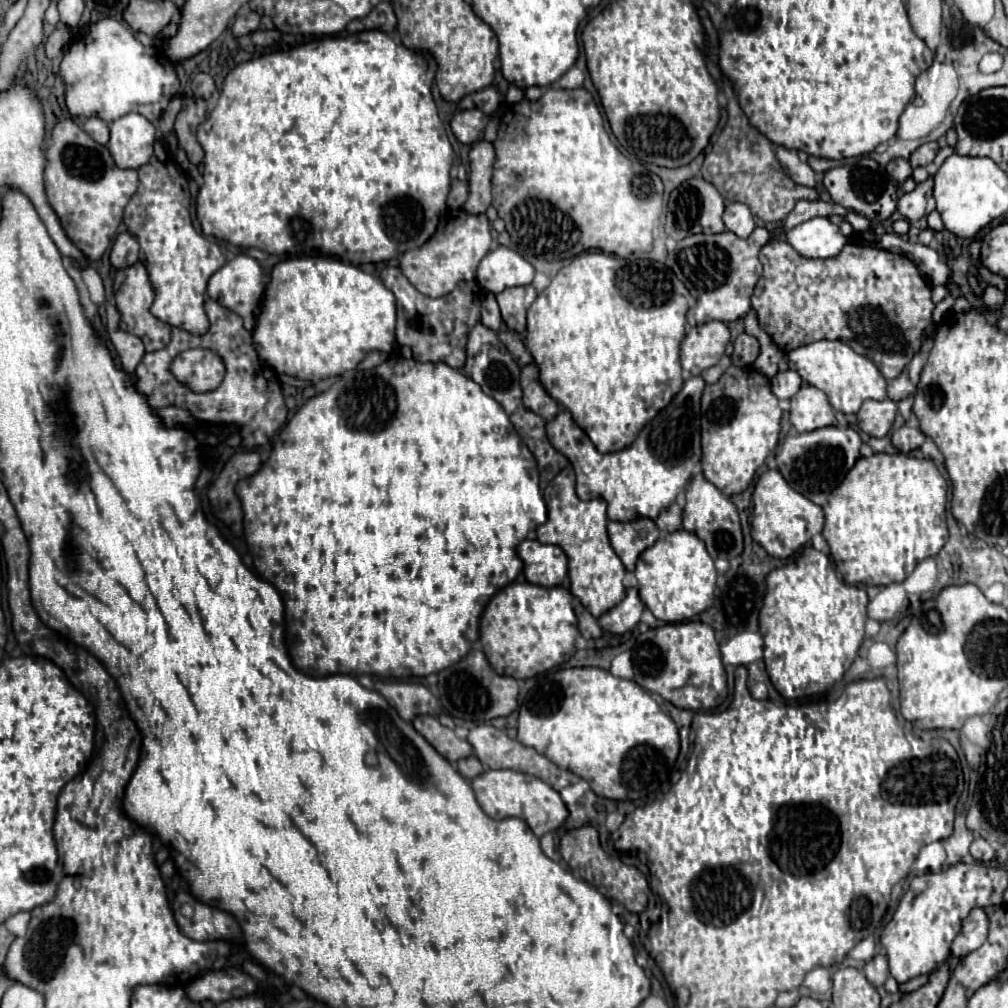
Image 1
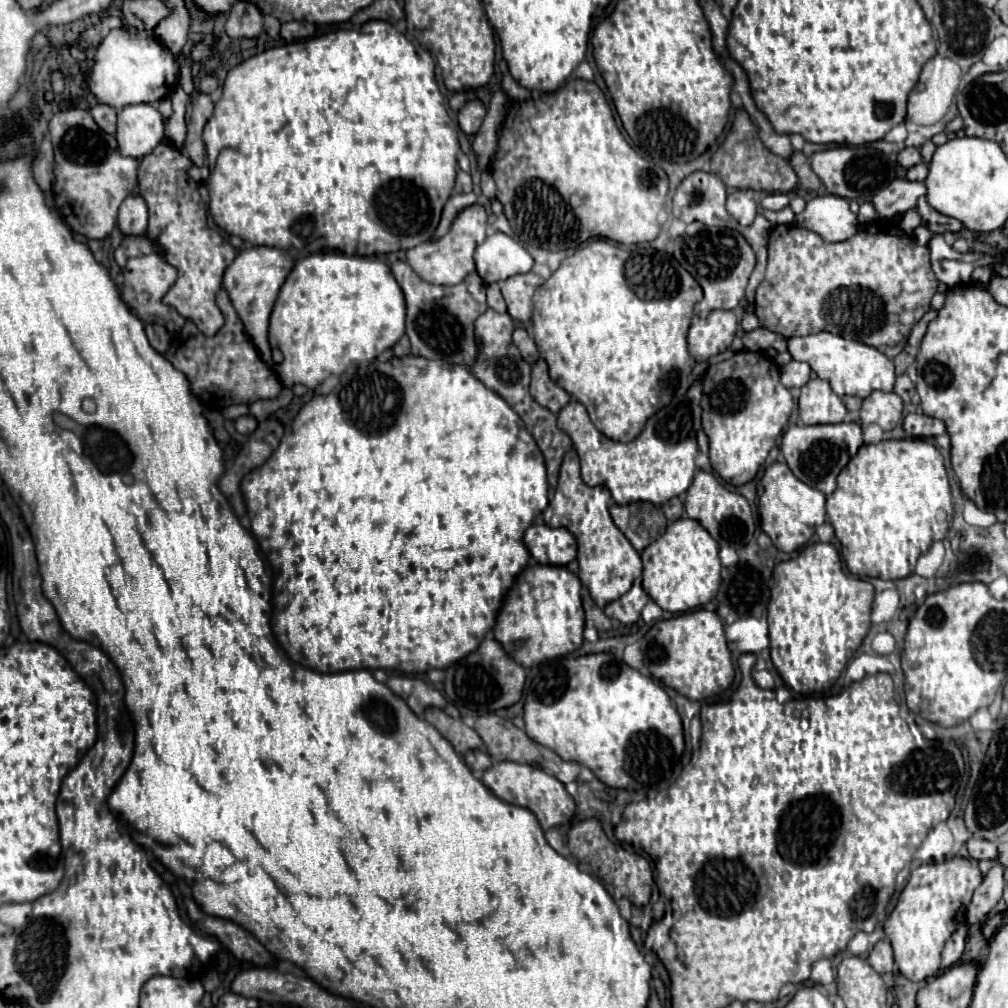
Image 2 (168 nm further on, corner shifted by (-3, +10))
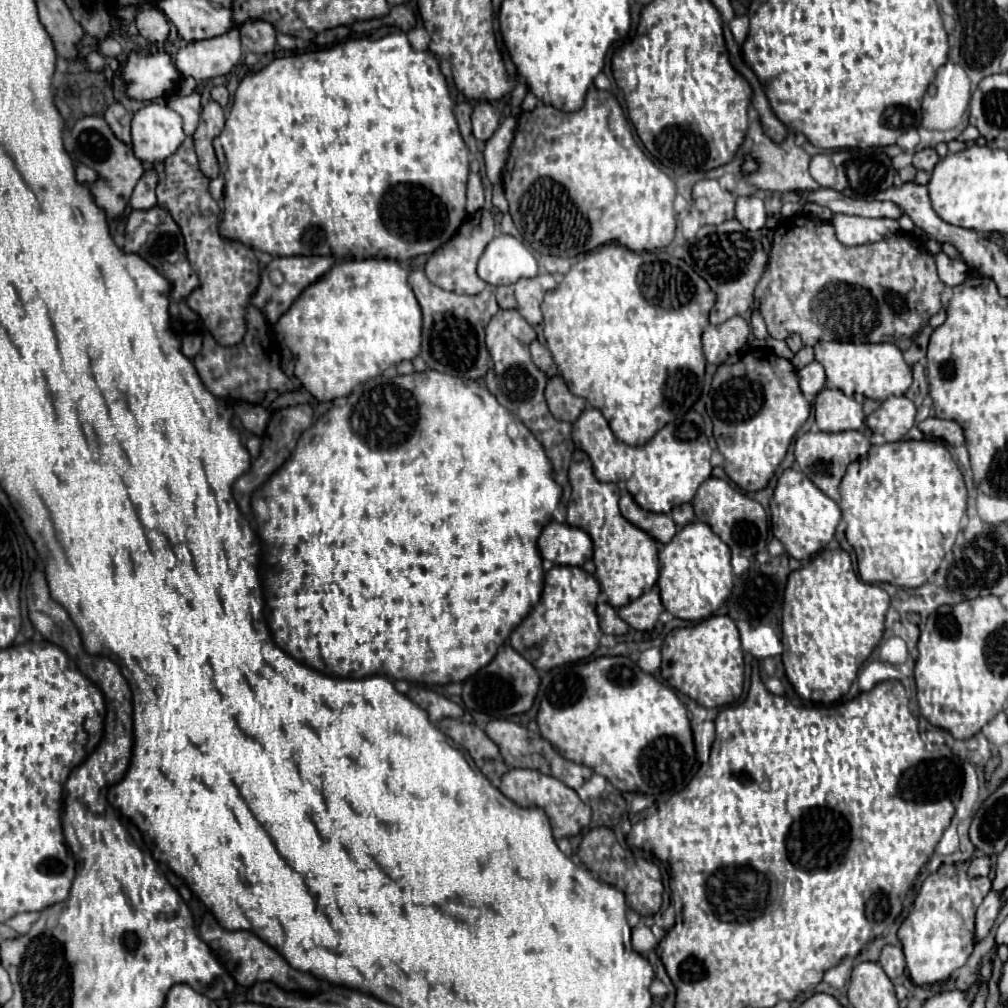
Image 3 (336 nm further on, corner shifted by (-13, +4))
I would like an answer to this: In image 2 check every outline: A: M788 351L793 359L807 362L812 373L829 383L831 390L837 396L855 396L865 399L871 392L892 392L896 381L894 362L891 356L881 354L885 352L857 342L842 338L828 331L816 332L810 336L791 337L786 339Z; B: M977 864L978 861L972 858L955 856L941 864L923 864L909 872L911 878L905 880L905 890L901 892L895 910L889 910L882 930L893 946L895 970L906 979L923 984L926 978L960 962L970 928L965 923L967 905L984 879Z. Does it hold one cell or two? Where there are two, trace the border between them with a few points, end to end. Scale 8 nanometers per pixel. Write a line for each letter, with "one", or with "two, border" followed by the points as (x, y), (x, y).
A: one
B: two, border (964, 922), (952, 932), (942, 947), (939, 965), (941, 971)

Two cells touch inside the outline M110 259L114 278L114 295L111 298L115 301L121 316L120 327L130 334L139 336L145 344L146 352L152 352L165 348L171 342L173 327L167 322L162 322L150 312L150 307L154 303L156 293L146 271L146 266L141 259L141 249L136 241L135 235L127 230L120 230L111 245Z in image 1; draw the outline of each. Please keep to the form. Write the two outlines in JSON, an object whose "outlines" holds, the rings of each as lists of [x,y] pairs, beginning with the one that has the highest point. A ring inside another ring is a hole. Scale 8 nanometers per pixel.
{"outlines":[[[[120,230],[111,245],[110,259],[112,270],[132,266],[141,260],[141,249],[135,235],[127,230]]],[[[142,259],[133,263],[132,266],[114,270],[113,274],[116,274],[116,278],[114,278],[114,295],[111,294],[111,298],[115,301],[115,306],[121,316],[122,330],[139,336],[145,344],[146,352],[165,348],[171,342],[173,327],[167,322],[162,322],[150,312],[156,293]]]]}

